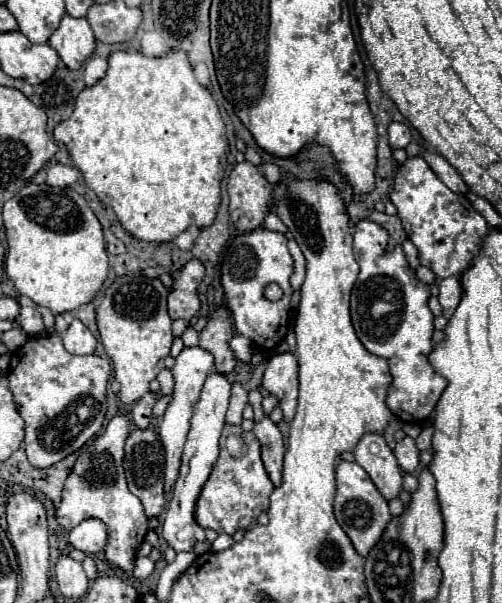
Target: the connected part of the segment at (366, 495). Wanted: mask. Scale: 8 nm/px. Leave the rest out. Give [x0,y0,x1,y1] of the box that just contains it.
[333,461,391,557]

